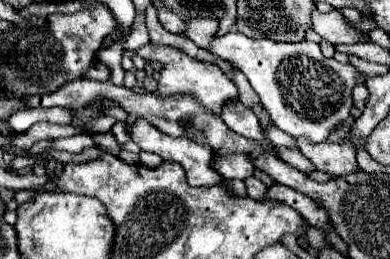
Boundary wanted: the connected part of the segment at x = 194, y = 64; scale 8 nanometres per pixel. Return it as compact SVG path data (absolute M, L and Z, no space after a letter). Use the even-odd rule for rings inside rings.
M146 44L140 50L136 50L136 54L148 62L158 62L162 66L160 80L158 80L158 86L154 90L154 94L160 98L170 98L176 94L188 94L188 96L196 98L206 110L210 110L216 116L222 114L222 108L228 100L238 100L236 84L216 64L198 62L198 60L186 56L184 52L176 52L176 48L172 48L172 46Z

